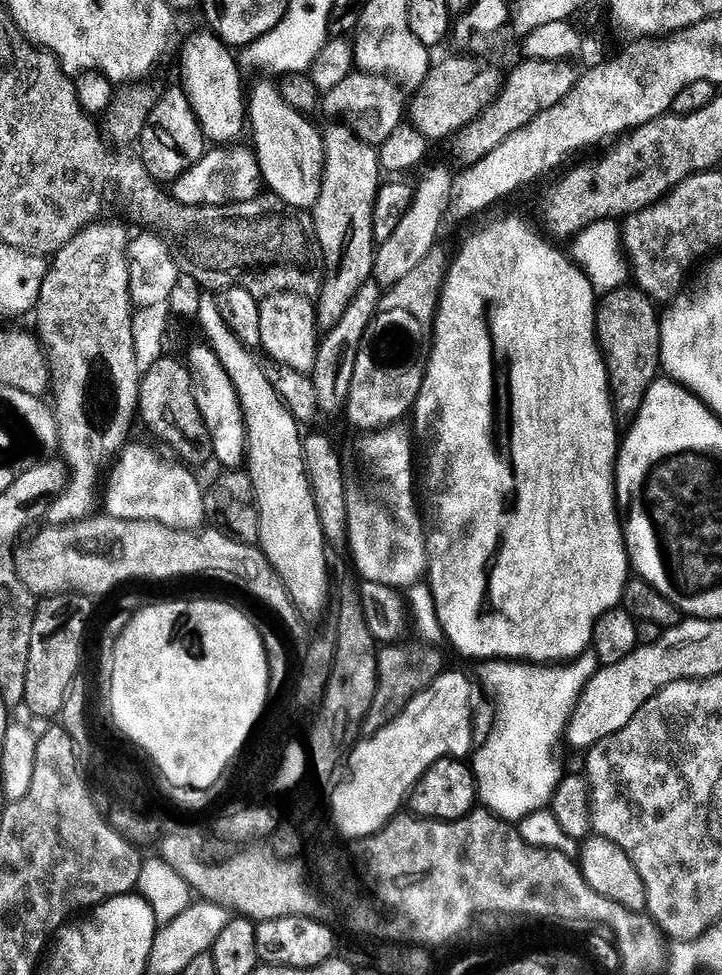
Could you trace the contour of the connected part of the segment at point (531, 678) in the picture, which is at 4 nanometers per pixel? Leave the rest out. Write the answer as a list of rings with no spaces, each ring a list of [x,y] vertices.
[[[589,650],[577,656],[571,662],[559,666],[545,666],[537,662],[488,662],[483,665],[480,680],[486,691],[492,695],[492,704],[496,707],[496,721],[484,740],[484,745],[474,752],[476,764],[476,787],[478,800],[487,811],[501,816],[509,822],[521,822],[536,812],[543,812],[549,807],[560,785],[562,771],[556,751],[560,743],[564,744],[568,731],[568,722],[572,716],[579,696],[598,669],[595,651]]]

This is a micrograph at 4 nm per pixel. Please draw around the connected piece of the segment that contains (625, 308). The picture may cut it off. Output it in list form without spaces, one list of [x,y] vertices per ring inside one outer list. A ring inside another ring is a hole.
[[[616,289],[607,293],[597,305],[596,342],[608,365],[608,388],[612,391],[612,408],[617,421],[631,422],[640,411],[660,363],[660,321],[655,305],[639,289]]]

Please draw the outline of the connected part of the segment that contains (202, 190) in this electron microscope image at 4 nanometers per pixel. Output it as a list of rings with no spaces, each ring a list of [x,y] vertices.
[[[216,146],[205,151],[204,157],[171,185],[170,192],[172,190],[176,195],[177,205],[186,208],[197,206],[221,208],[227,204],[255,200],[260,196],[262,192],[260,160],[251,147],[236,147],[240,146]]]

